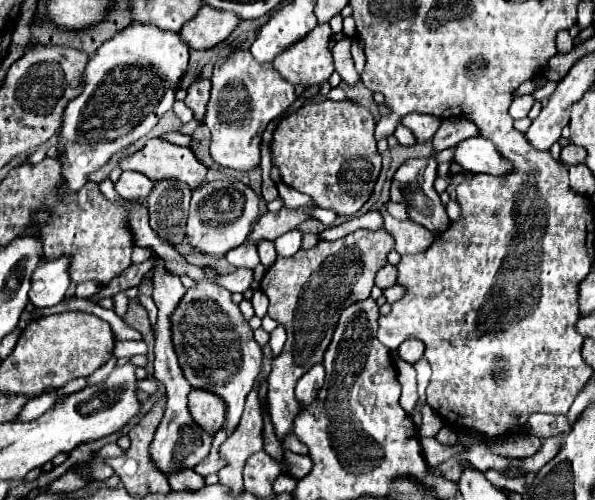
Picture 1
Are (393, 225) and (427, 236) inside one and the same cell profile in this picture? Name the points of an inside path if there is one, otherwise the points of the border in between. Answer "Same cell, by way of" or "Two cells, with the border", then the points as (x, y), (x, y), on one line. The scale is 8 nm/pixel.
Same cell, by way of (410, 232)

